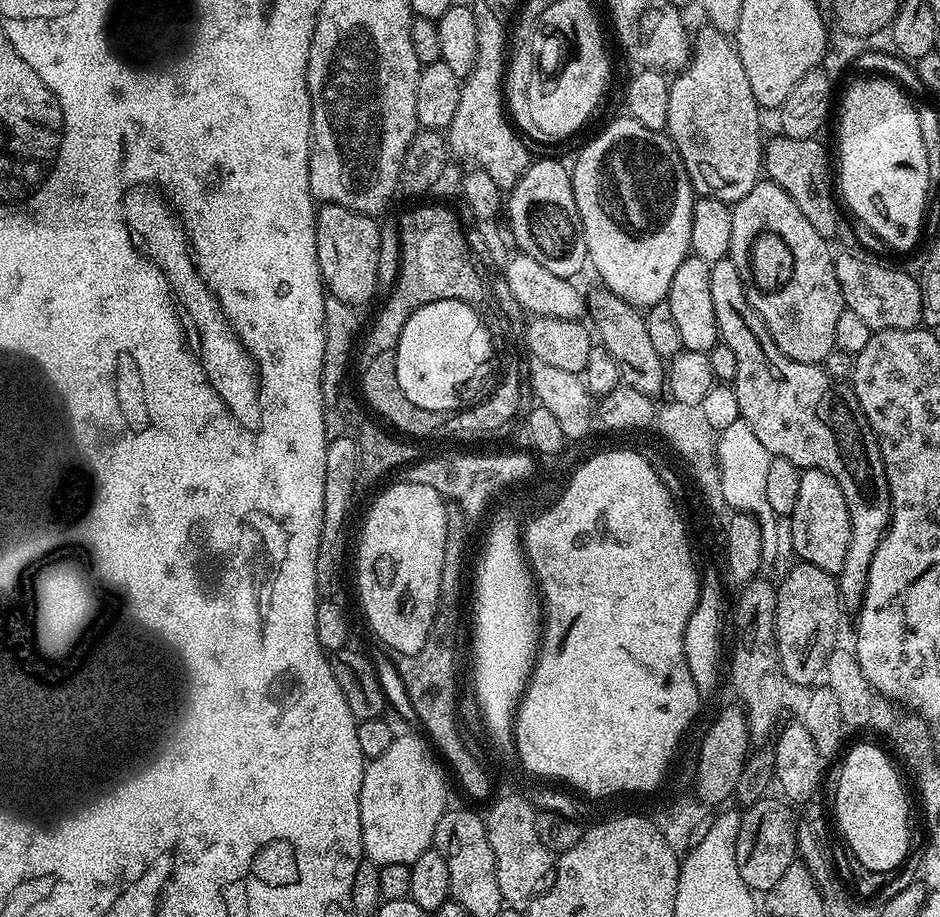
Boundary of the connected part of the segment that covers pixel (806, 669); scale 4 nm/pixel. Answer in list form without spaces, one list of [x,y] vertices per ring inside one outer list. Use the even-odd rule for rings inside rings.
[[[796,562],[787,569],[784,581],[779,581],[776,590],[776,641],[778,642],[778,658],[782,662],[785,681],[792,684],[808,684],[812,686],[821,679],[830,654],[838,646],[836,640],[840,636],[840,608],[842,597],[837,577],[826,570],[818,570],[818,566]]]

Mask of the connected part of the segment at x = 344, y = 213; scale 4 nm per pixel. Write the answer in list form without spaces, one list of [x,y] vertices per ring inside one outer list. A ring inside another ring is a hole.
[[[337,204],[323,205],[316,213],[318,266],[324,287],[342,302],[368,304],[380,280],[380,228],[370,216]]]

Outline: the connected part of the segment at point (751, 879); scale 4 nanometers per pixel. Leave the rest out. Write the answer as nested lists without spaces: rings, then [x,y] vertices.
[[[768,799],[757,800],[743,813],[736,843],[738,874],[742,874],[742,882],[746,882],[746,886],[756,894],[767,894],[781,880],[782,874],[786,874],[786,870],[790,870],[790,866],[798,860],[797,817],[792,817],[793,809],[783,799]]]

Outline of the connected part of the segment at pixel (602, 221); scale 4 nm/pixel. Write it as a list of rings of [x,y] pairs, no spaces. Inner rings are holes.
[[[627,114],[621,116],[621,120],[610,121],[609,124],[581,150],[580,157],[576,160],[576,165],[571,165],[570,168],[572,173],[572,189],[574,190],[574,198],[578,206],[580,221],[584,227],[584,237],[586,238],[586,246],[588,247],[588,264],[590,268],[593,268],[593,270],[600,275],[599,283],[616,294],[618,298],[622,298],[626,303],[632,304],[636,309],[646,310],[658,302],[667,300],[670,282],[674,282],[674,274],[678,271],[678,266],[682,266],[682,262],[691,253],[690,222],[692,221],[694,193],[692,191],[690,178],[684,169],[684,163],[680,160],[678,150],[673,146],[667,135],[665,135],[664,132],[646,130],[646,126],[642,126],[642,122],[633,120],[632,117]]]

